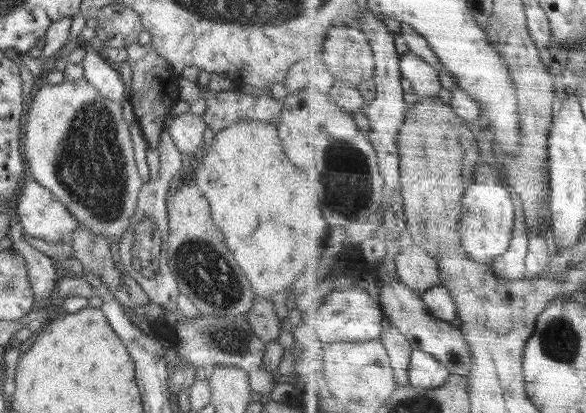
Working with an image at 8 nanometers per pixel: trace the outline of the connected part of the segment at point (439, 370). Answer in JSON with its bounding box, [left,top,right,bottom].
[411,350,451,393]

